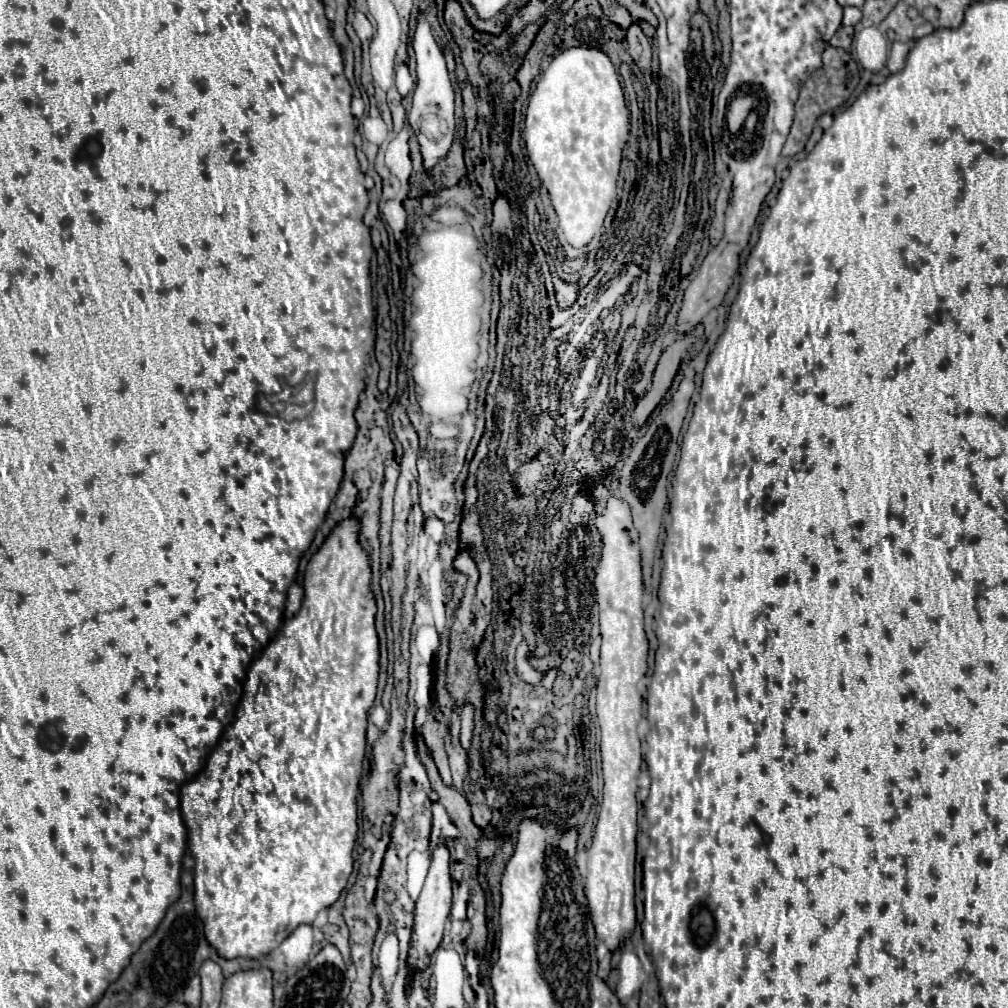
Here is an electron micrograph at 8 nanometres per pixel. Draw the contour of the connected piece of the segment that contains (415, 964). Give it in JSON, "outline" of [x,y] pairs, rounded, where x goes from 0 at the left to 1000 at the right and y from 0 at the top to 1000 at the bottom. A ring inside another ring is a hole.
{"outline":[[[437,836],[429,848],[429,856],[425,862],[425,870],[419,882],[417,892],[413,894],[413,902],[411,902],[411,916],[409,916],[409,932],[407,932],[407,945],[405,945],[405,959],[409,963],[421,963],[427,957],[427,949],[429,945],[437,939],[438,936],[438,926],[440,926],[440,918],[444,914],[446,908],[446,894],[448,894],[448,874],[446,874],[446,866],[444,866],[444,858],[446,858],[446,846],[440,840],[440,836]]]}

